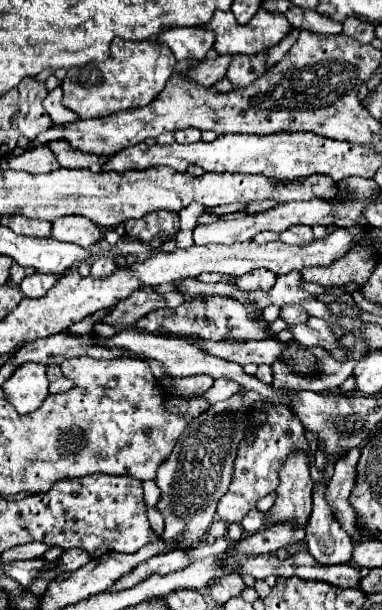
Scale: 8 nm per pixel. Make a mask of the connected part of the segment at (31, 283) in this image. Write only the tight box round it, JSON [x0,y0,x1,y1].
[20,274,56,298]

